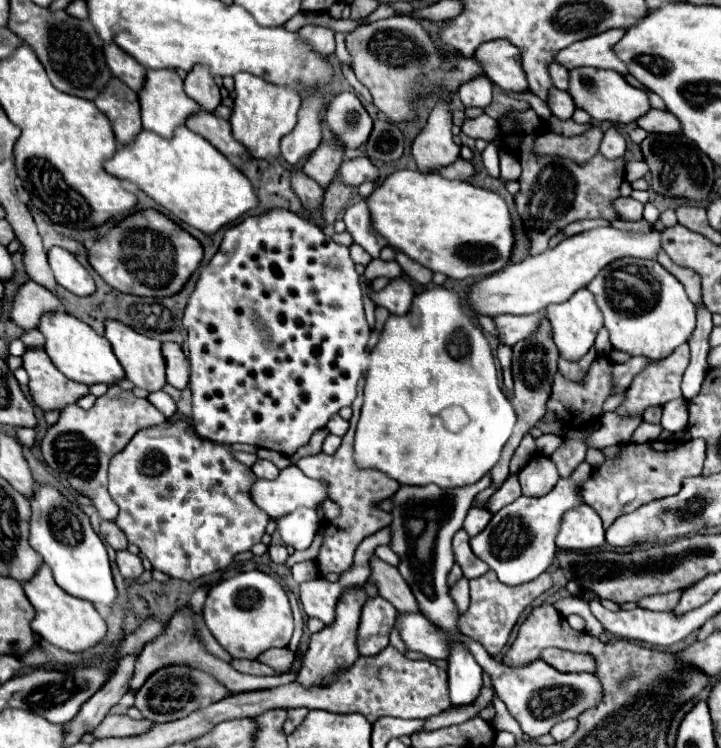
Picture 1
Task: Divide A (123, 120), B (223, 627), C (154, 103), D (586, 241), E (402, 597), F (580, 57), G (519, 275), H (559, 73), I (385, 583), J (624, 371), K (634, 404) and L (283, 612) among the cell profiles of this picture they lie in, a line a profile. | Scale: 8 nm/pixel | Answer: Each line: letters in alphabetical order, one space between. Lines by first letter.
A
B L
C
D G
E I
F
H
J
K

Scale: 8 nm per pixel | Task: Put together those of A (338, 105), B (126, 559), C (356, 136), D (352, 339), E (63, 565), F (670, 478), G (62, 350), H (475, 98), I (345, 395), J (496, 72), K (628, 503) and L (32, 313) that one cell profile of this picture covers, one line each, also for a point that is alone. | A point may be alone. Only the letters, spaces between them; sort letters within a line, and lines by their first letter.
A C
B
D I
E
F K
G
H
J
L

